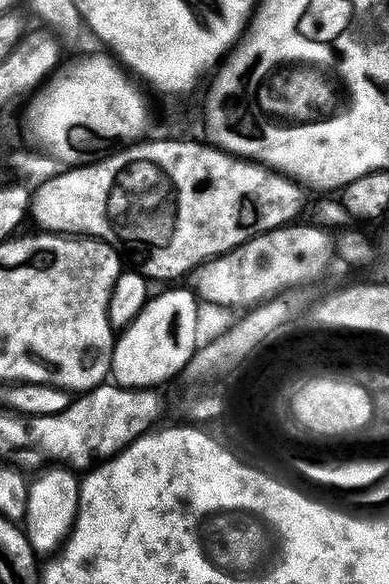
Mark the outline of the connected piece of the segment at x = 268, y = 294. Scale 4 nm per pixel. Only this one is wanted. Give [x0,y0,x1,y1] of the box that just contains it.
[196,225,335,309]

